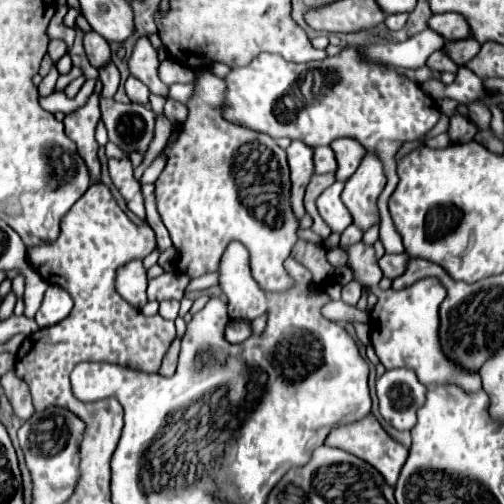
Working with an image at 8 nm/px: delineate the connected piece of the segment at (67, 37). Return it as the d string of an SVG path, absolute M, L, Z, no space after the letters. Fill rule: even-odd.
M58 5L58 11L54 13L50 25L48 25L48 35L50 39L58 37L58 39L64 39L68 47L72 47L72 41L74 41L74 29L72 27L66 27L64 25L64 15L66 15L68 7L66 5Z

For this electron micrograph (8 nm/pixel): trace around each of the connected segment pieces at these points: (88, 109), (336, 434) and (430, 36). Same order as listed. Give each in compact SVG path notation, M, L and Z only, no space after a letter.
M92 95L86 105L78 107L70 115L66 115L66 135L76 141L78 153L86 161L92 181L100 181L100 161L98 161L98 143L94 139L96 123L100 121L100 109L98 109L98 97Z
M370 413L366 415L364 419L360 421L354 421L354 423L348 423L348 425L342 425L342 427L336 427L334 431L330 431L330 435L326 437L326 445L330 447L338 447L338 449L344 449L356 457L360 457L362 461L368 461L374 469L378 469L386 483L388 485L396 485L398 481L398 475L400 475L400 469L408 457L408 449L402 447L398 441L394 441L382 427L380 423L376 421L376 417Z
M424 29L422 33L410 37L404 43L378 43L366 49L378 61L402 67L402 69L418 69L424 67L428 57L438 51L446 41L434 33L432 29Z

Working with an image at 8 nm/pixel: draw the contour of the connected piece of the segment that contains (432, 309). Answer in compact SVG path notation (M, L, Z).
M434 277L420 279L402 291L378 293L378 303L370 311L370 341L380 363L386 369L412 369L422 385L430 383L458 383L468 393L480 389L480 373L470 373L448 361L438 341L438 307L446 297L446 289Z

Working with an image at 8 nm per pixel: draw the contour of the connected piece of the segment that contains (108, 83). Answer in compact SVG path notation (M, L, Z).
M110 61L110 63L106 63L106 67L100 67L98 73L100 73L98 79L100 79L102 85L104 85L102 95L104 95L104 97L114 97L114 93L116 93L116 89L118 89L118 83L120 83L120 73L118 73L116 65Z

